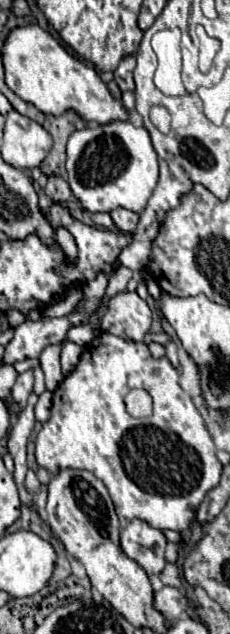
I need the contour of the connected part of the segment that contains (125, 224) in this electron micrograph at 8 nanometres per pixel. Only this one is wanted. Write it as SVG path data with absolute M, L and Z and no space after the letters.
M123 207L113 209L109 215L111 215L113 223L115 223L123 233L133 233L135 227L137 227L137 221L139 221L139 215L137 215L137 213L133 213L133 211L129 211L129 209L123 209Z

